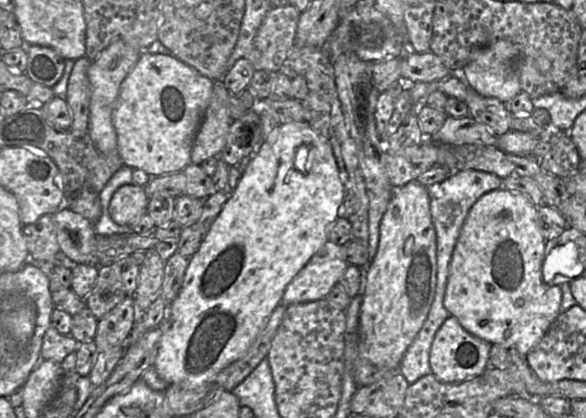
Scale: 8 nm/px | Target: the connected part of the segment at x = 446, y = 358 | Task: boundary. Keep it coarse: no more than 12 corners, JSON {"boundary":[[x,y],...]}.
{"boundary":[[449,315],[429,363],[441,382],[461,383],[488,367],[492,344]]}

